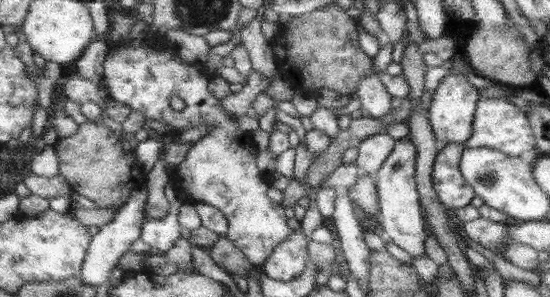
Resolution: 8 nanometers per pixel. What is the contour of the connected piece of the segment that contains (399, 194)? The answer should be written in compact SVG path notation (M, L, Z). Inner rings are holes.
M409 133L404 139L394 141L391 153L386 157L386 162L377 171L373 178L377 180L378 195L381 196L382 216L380 217L383 237L404 250L412 260L426 255L424 222L418 204L418 194L414 190L414 142Z

